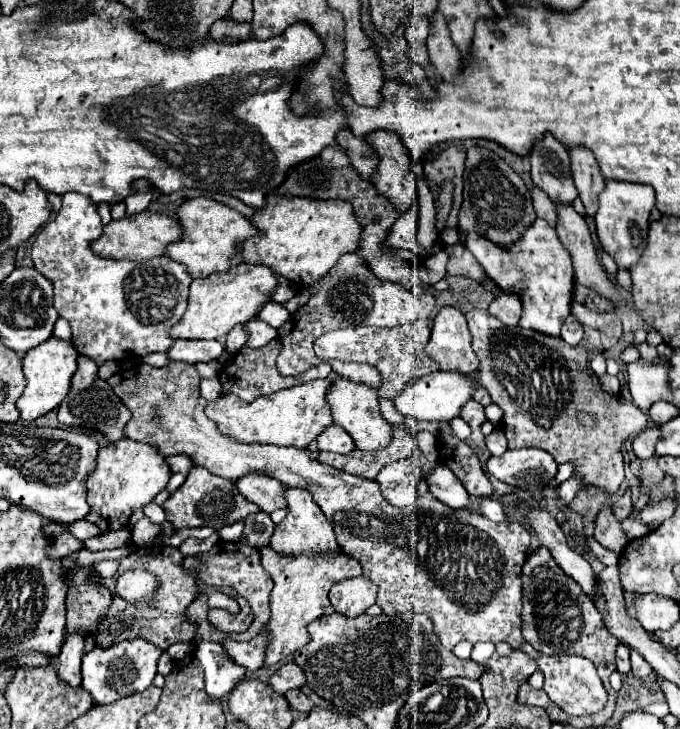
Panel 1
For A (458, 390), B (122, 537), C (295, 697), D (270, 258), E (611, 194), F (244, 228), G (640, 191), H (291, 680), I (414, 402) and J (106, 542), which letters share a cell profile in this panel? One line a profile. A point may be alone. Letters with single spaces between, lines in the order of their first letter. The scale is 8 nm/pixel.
A I
B J
C
D
E G
F
H

